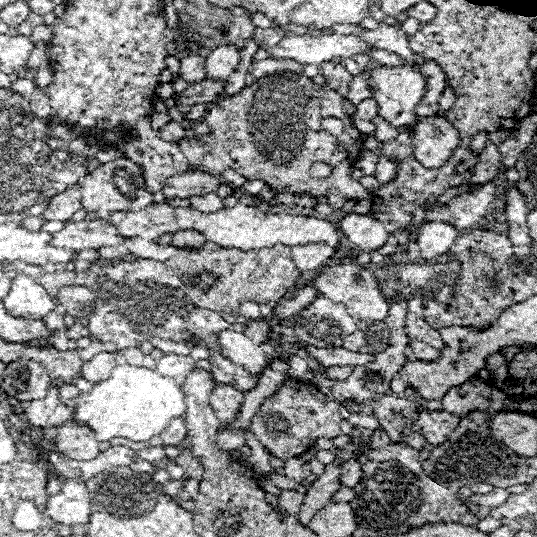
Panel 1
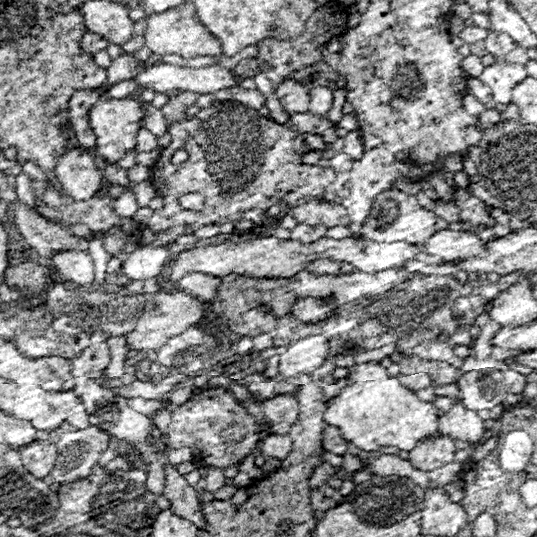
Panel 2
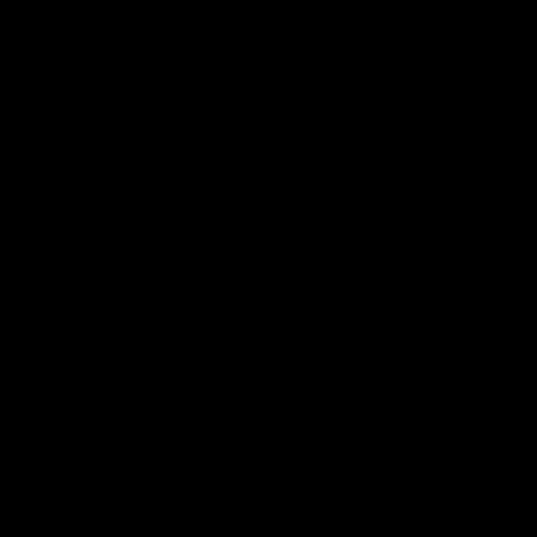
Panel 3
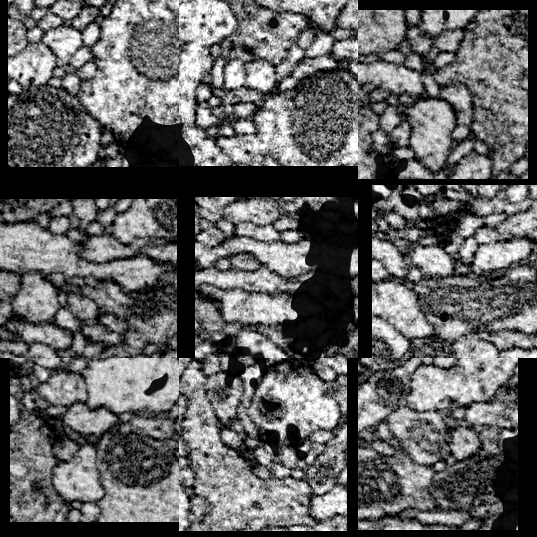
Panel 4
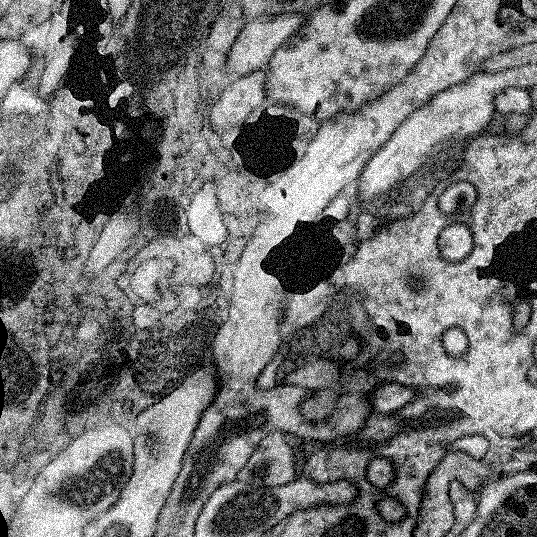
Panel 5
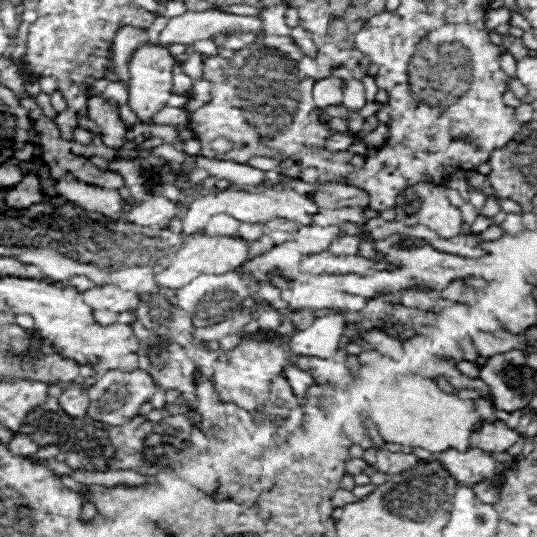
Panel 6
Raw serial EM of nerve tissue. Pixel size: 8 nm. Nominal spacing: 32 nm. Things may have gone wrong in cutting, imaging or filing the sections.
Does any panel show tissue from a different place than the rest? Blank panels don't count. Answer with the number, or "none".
5

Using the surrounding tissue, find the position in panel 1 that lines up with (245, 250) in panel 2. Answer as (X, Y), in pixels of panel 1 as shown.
(268, 220)

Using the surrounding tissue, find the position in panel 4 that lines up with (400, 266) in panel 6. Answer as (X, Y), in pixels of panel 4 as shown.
(169, 278)

